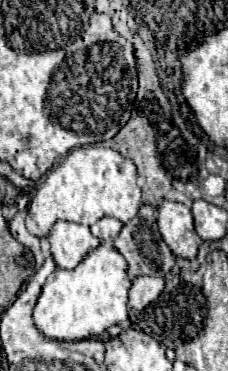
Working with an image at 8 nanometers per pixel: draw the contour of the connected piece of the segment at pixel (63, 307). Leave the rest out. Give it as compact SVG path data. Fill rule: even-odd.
M100 244L94 248L74 270L54 270L44 288L42 294L34 306L34 322L36 328L52 340L84 340L92 336L100 336L114 324L124 324L128 322L128 290L132 282L128 276L128 264L124 256L114 248Z

